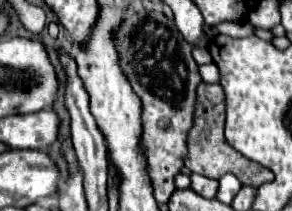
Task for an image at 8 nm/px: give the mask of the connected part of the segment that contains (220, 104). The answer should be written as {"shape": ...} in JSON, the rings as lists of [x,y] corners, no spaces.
{"shape":[[[202,82],[198,86],[198,106],[196,106],[196,118],[194,118],[194,128],[190,130],[188,138],[188,156],[186,156],[186,168],[202,174],[206,178],[218,180],[226,172],[232,172],[238,176],[238,180],[246,186],[262,186],[264,182],[272,182],[274,174],[270,168],[260,166],[258,162],[248,160],[246,156],[238,154],[224,138],[224,124],[226,124],[226,98],[224,90],[220,84],[206,84]]]}

